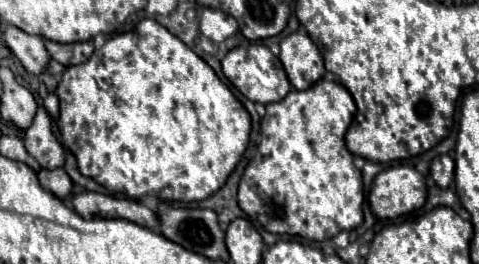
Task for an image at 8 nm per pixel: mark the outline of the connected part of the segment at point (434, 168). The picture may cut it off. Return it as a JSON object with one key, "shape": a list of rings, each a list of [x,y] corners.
{"shape":[[[443,154],[443,156],[437,156],[433,162],[431,162],[431,176],[433,180],[437,182],[439,188],[447,188],[453,180],[453,172],[455,172],[455,162],[451,156]]]}

